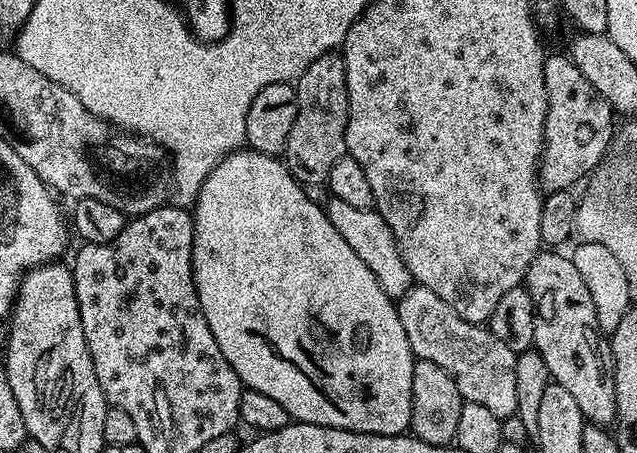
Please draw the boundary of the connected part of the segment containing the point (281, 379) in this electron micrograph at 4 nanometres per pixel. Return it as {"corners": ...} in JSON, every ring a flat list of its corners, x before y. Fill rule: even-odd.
{"corners":[[241,147,227,153,206,175,196,195,194,208,191,210,194,239,192,240,192,274,198,291,198,303,202,315,206,315,206,323,210,323,210,331,214,331,214,339,226,355,226,363,234,367,240,376,241,386,262,391,270,399,275,399,280,406,286,407,289,418,301,425,321,425,346,431,358,431,370,435,390,435,398,437,409,432,412,424,412,384,414,383,414,367,417,358,412,355,410,339,406,339,406,330,402,327,402,319,398,319,396,301,378,287,378,279,370,275,370,267,354,255,350,243,334,231,334,223,330,223,327,212,320,209,308,198,309,190,296,180,288,170,287,164,280,157,271,157,256,149]]}

